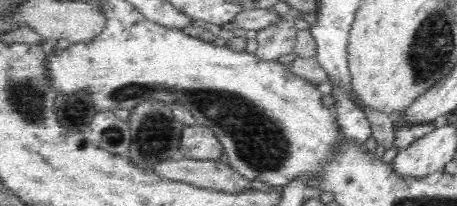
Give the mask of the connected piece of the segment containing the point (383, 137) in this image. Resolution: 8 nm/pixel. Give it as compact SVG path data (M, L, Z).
M352 88L348 90L348 96L352 99L352 103L356 104L356 107L365 112L372 131L371 137L375 139L379 146L383 147L383 152L395 147L394 124L392 124L390 115L370 108L370 106L366 107L359 99L357 92Z

